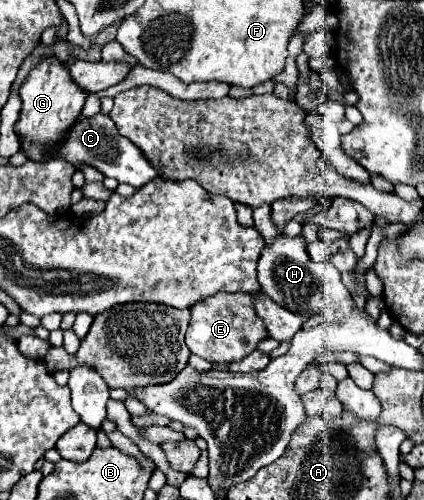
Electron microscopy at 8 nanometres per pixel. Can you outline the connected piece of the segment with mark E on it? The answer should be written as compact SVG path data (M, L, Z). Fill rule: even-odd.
M216 293L214 297L198 301L192 309L192 319L186 333L186 345L192 353L218 363L228 365L232 361L240 361L246 353L252 353L262 341L268 337L262 319L250 309L250 295L248 293Z

